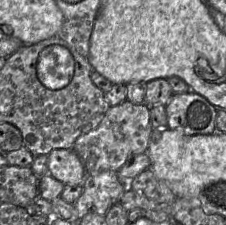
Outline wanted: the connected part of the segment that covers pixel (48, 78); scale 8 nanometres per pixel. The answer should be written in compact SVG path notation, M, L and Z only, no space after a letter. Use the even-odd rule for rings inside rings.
M50 45L39 55L37 77L50 90L60 90L72 80L75 60L70 50L61 45Z

